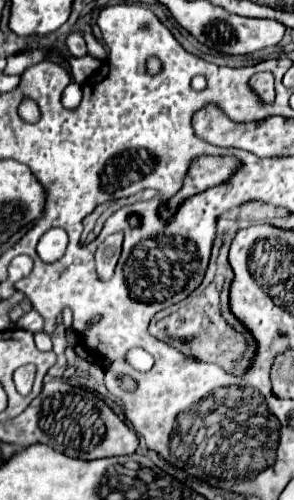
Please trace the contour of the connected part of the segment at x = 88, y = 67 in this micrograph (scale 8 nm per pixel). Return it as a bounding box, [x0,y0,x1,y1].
[64,57,100,83]

